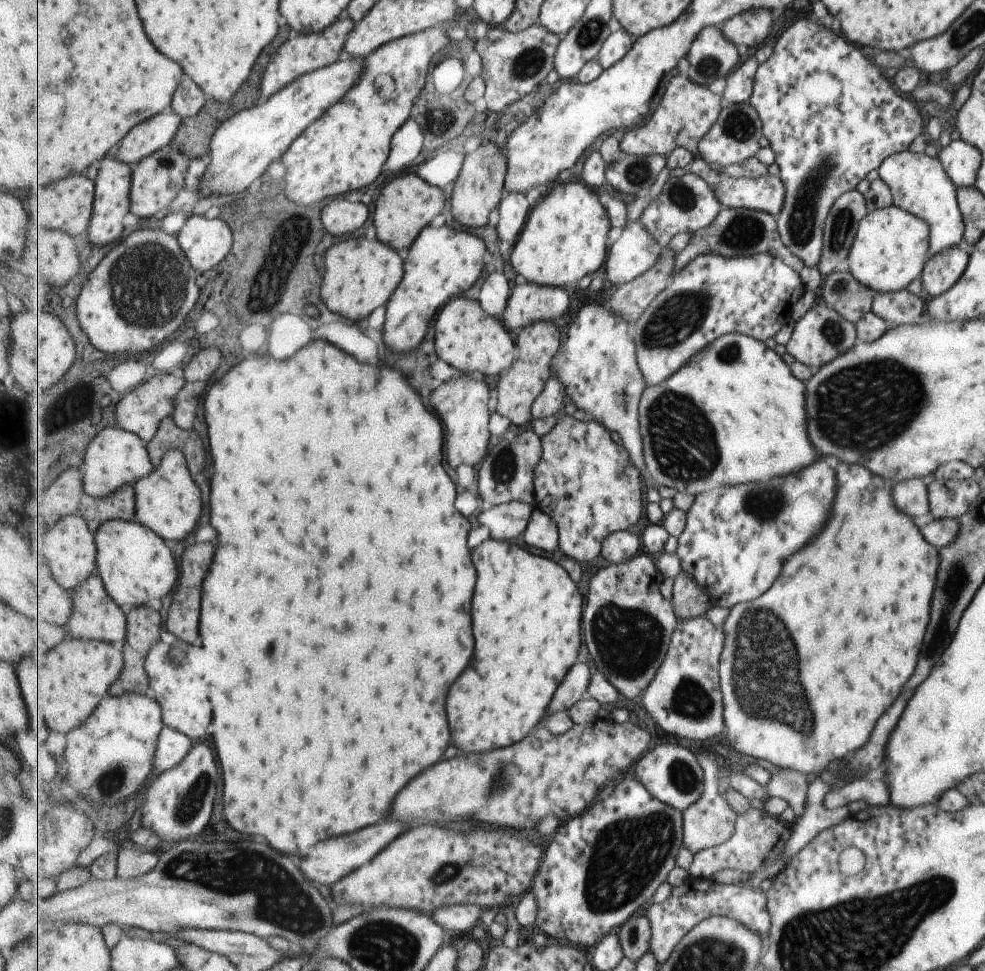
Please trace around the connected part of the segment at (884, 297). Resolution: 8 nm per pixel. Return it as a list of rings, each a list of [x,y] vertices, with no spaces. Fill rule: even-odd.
[[[906,288],[894,293],[878,293],[874,296],[870,312],[889,324],[914,325],[924,318],[922,297],[907,292]]]

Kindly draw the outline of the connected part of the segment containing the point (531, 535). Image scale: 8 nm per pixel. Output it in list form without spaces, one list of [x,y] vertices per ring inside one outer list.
[[[535,508],[529,524],[523,534],[524,542],[533,548],[541,548],[545,552],[559,550],[560,528],[558,522],[545,514],[541,509]]]

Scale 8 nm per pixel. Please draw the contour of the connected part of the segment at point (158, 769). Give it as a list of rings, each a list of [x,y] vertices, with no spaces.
[[[165,726],[158,740],[157,760],[154,764],[154,774],[145,788],[147,789],[158,775],[175,768],[187,755],[190,754],[195,742],[187,734]]]

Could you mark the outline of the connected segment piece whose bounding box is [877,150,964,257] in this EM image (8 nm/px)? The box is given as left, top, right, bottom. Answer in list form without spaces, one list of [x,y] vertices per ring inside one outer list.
[[[901,151],[890,154],[881,162],[877,169],[878,177],[888,186],[892,203],[908,213],[921,217],[928,224],[928,256],[943,249],[962,245],[963,219],[956,201],[956,188],[950,181],[946,170],[941,166],[938,157],[932,158],[925,153]]]

